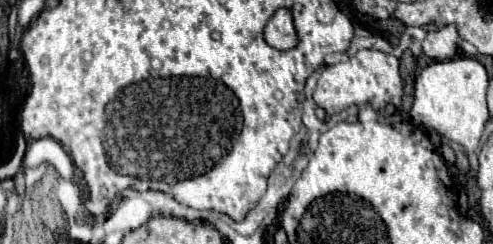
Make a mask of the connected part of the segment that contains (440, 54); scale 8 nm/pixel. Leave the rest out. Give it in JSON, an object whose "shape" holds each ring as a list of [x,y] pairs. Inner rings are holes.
{"shape":[[[446,25],[438,31],[430,31],[424,39],[424,55],[428,61],[446,61],[458,53],[458,33],[452,25]],[[432,49],[432,53],[428,53]]]}

